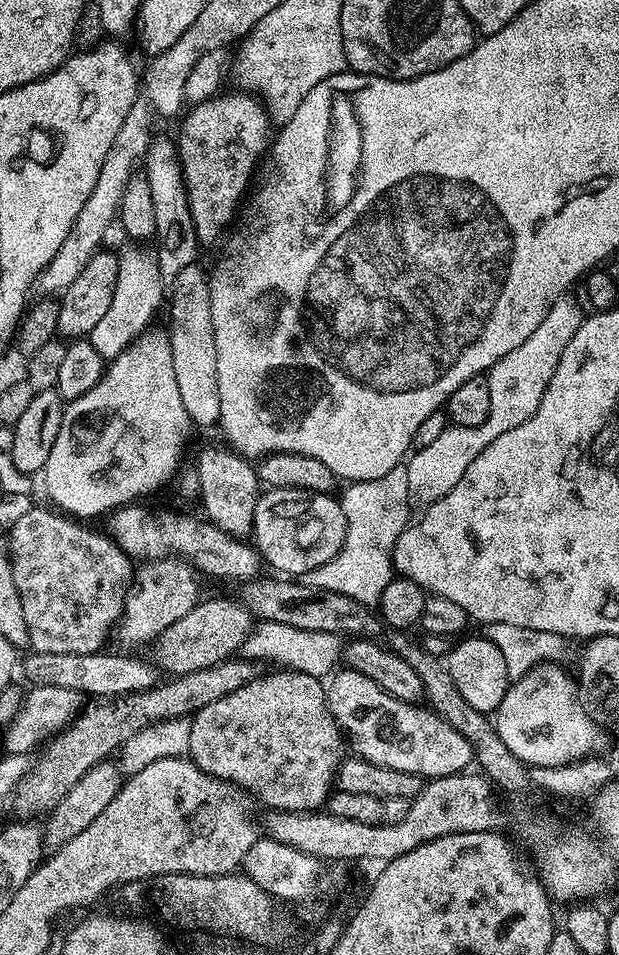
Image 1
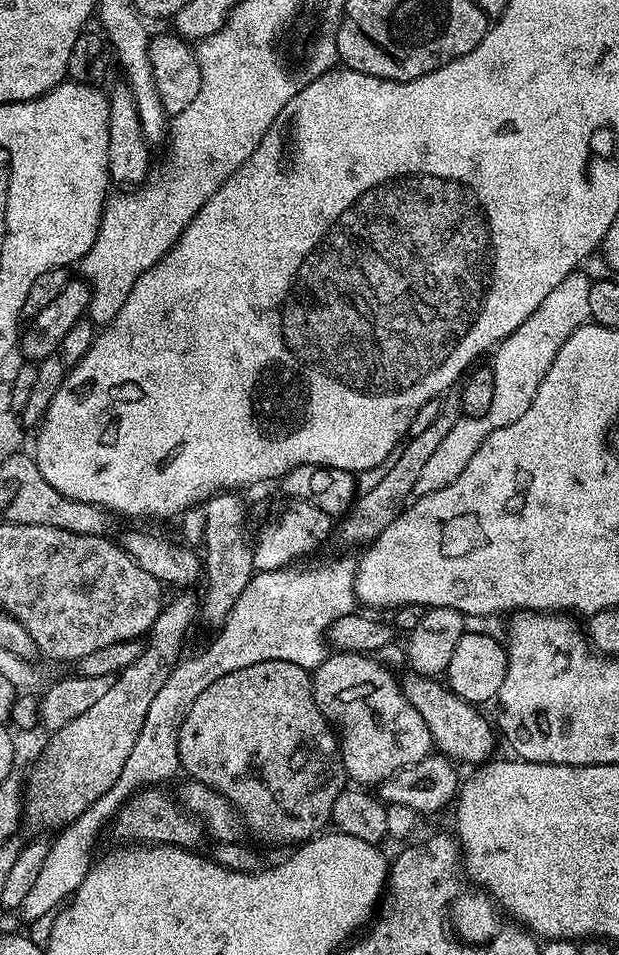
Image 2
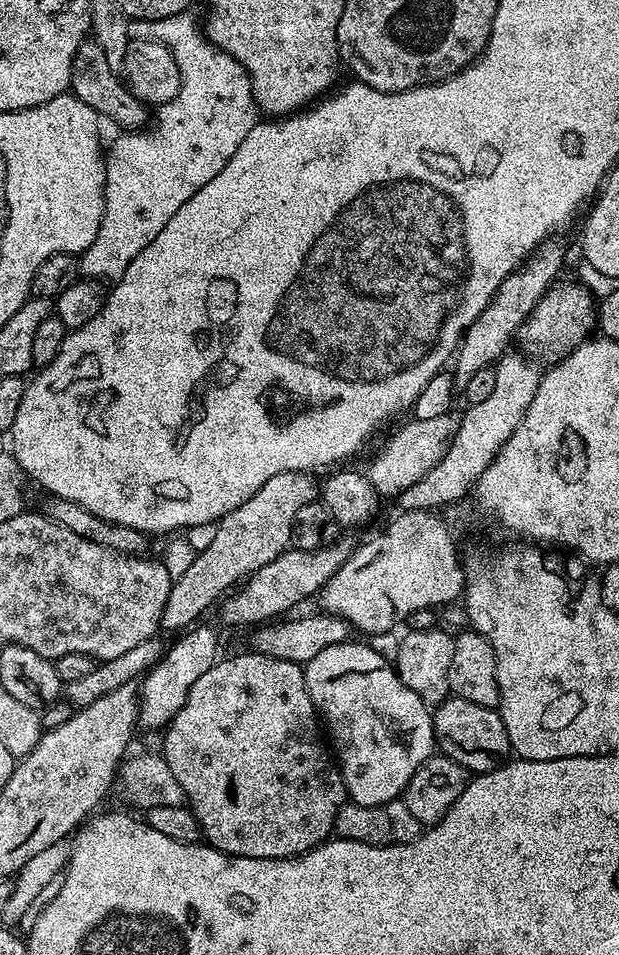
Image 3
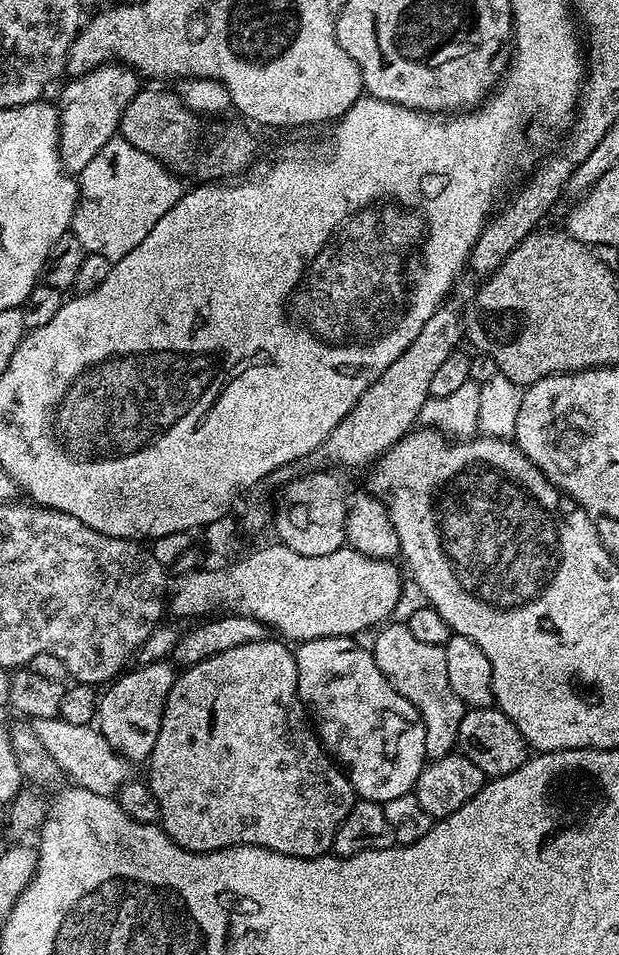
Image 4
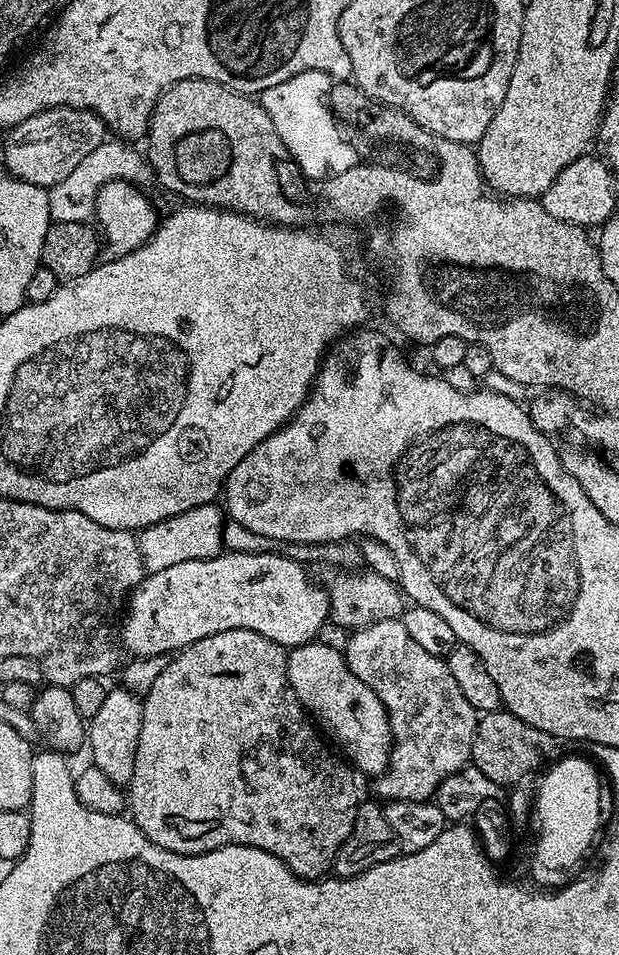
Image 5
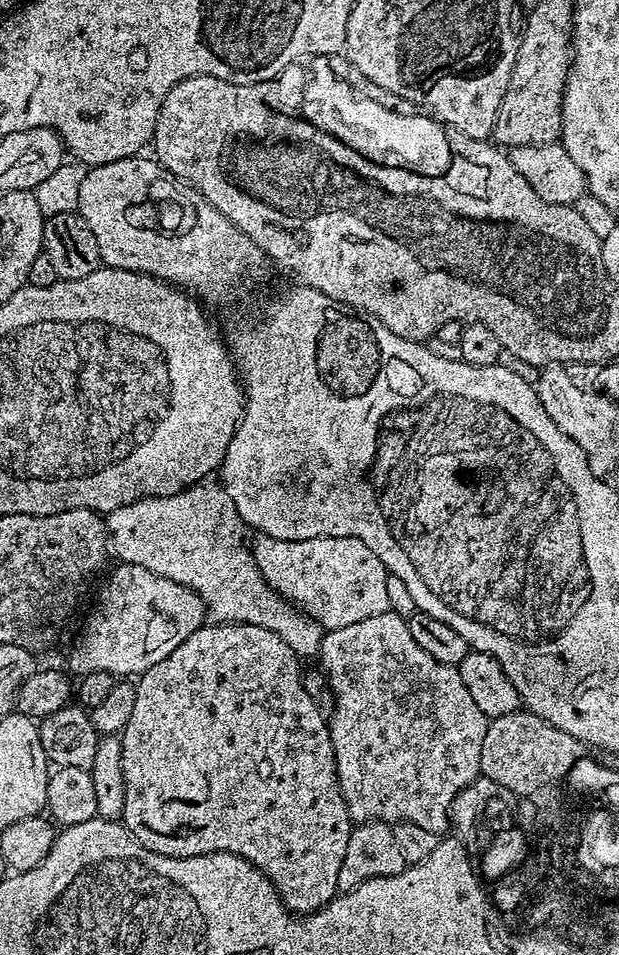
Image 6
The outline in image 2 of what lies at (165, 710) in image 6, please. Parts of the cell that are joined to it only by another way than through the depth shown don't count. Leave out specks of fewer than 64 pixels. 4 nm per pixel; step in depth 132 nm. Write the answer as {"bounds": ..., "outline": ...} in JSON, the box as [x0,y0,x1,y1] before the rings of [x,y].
{"bounds":[178,660,346,846],"outline":[[[281,660],[254,662],[254,666],[234,670],[230,674],[218,678],[210,686],[206,686],[206,690],[202,690],[202,694],[198,694],[198,698],[194,698],[194,706],[190,706],[190,710],[182,722],[178,734],[178,754],[180,755],[181,769],[185,773],[188,771],[187,775],[191,779],[210,786],[216,792],[221,792],[236,807],[247,831],[249,833],[253,832],[260,840],[269,840],[272,844],[292,844],[291,846],[296,846],[301,842],[311,840],[314,836],[321,835],[329,827],[334,802],[346,786],[346,773],[344,763],[340,757],[337,733],[322,714],[322,710],[314,698],[309,669],[294,666],[294,662],[282,662]]]}

